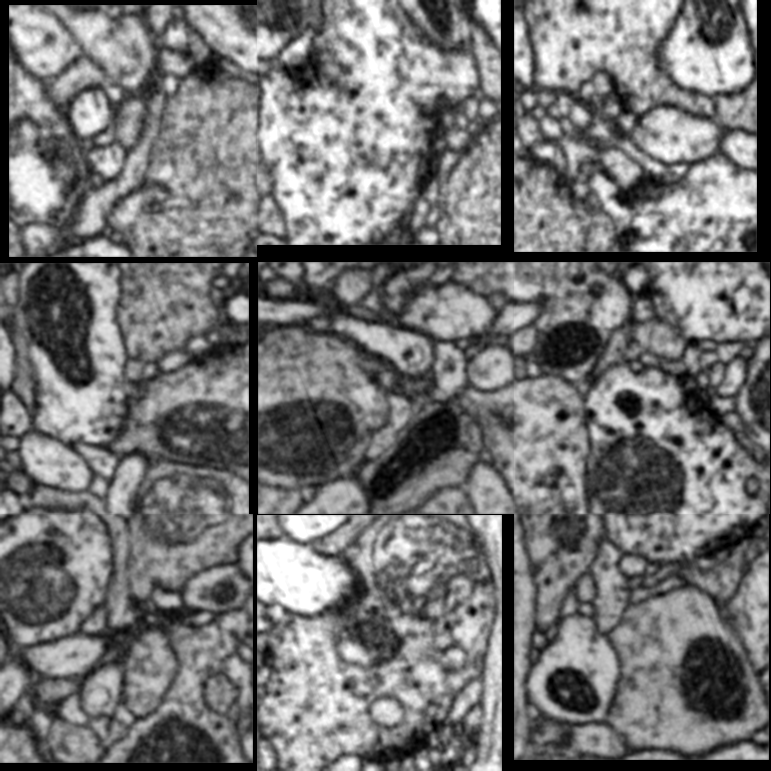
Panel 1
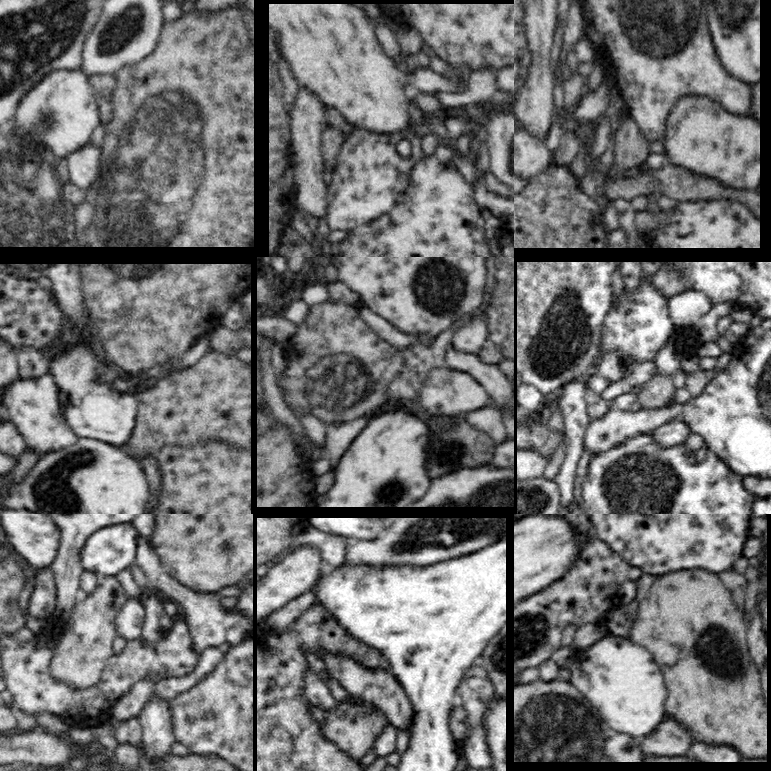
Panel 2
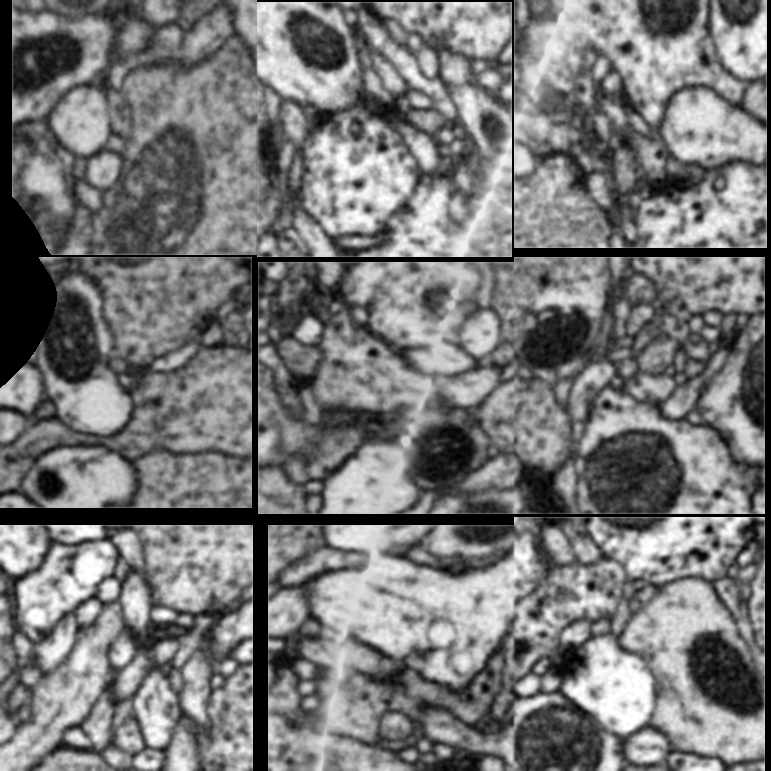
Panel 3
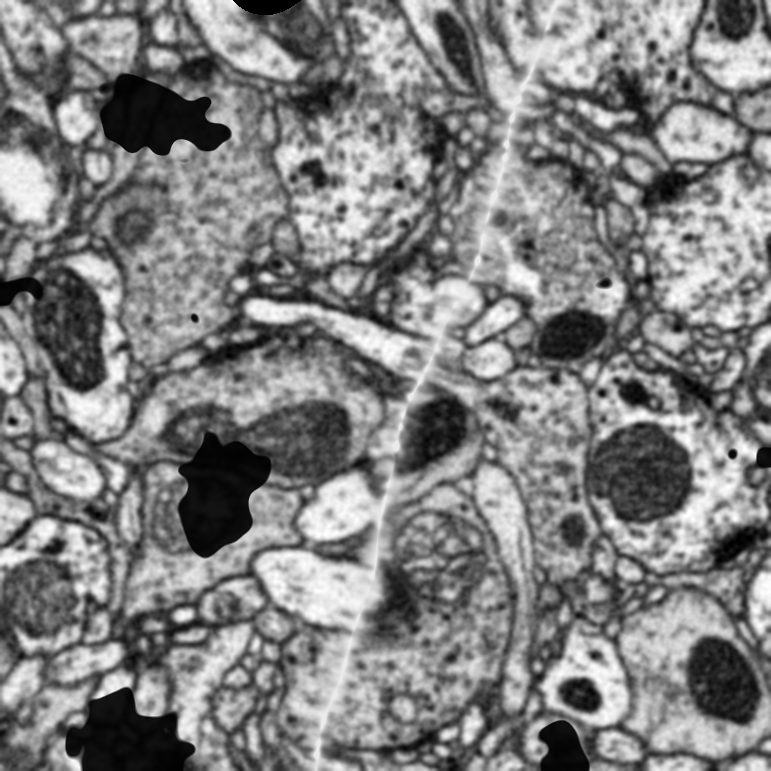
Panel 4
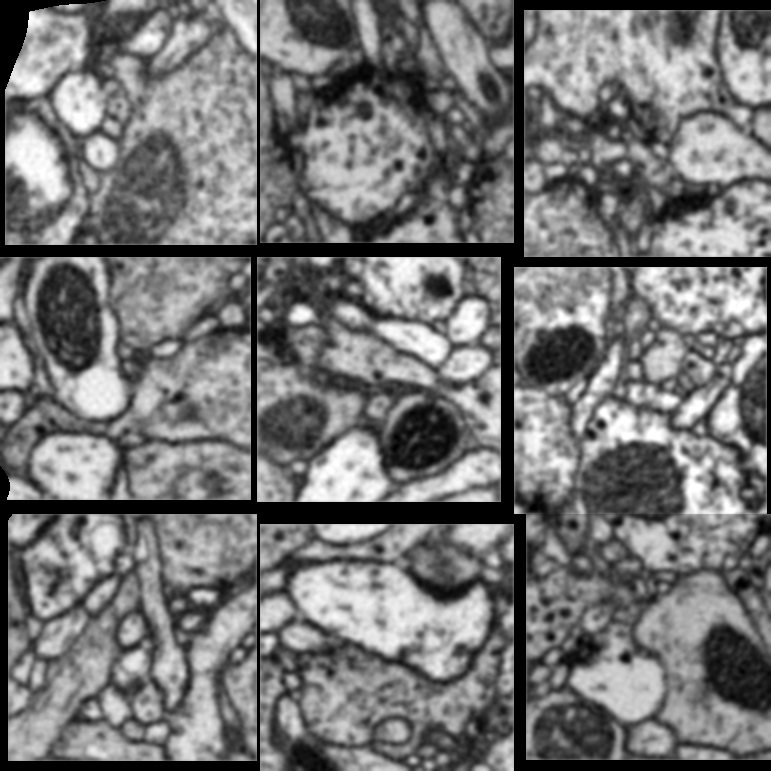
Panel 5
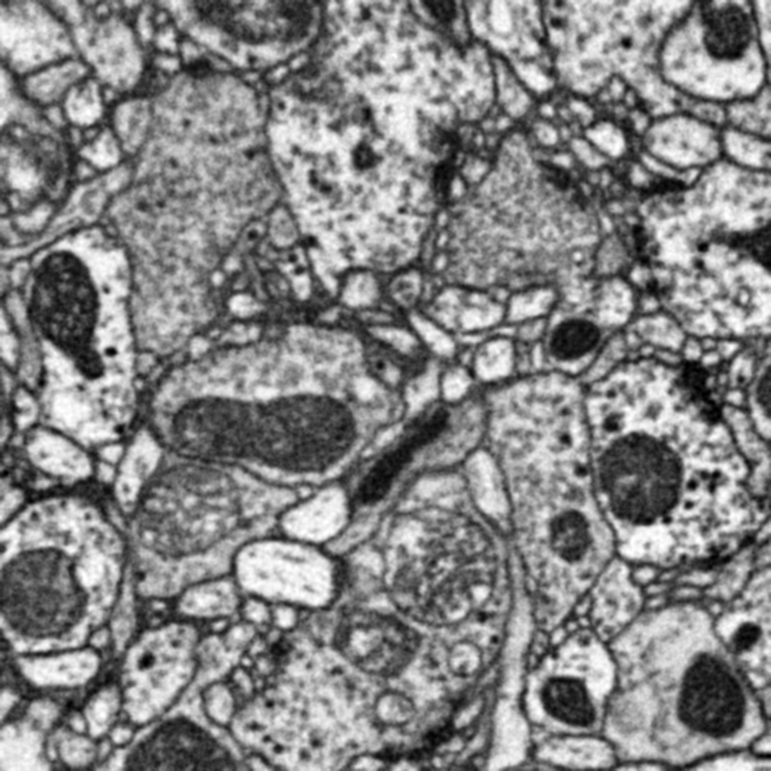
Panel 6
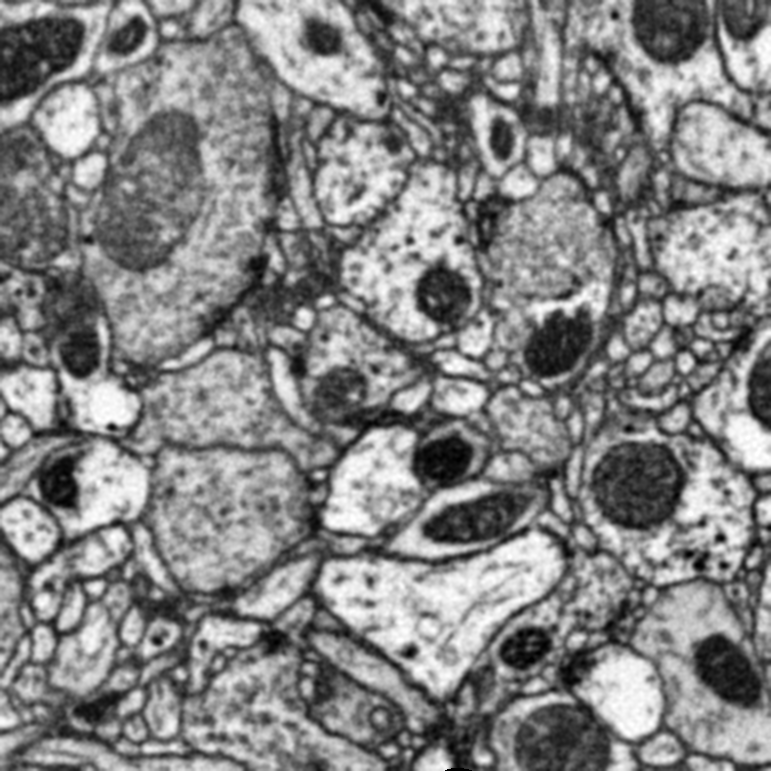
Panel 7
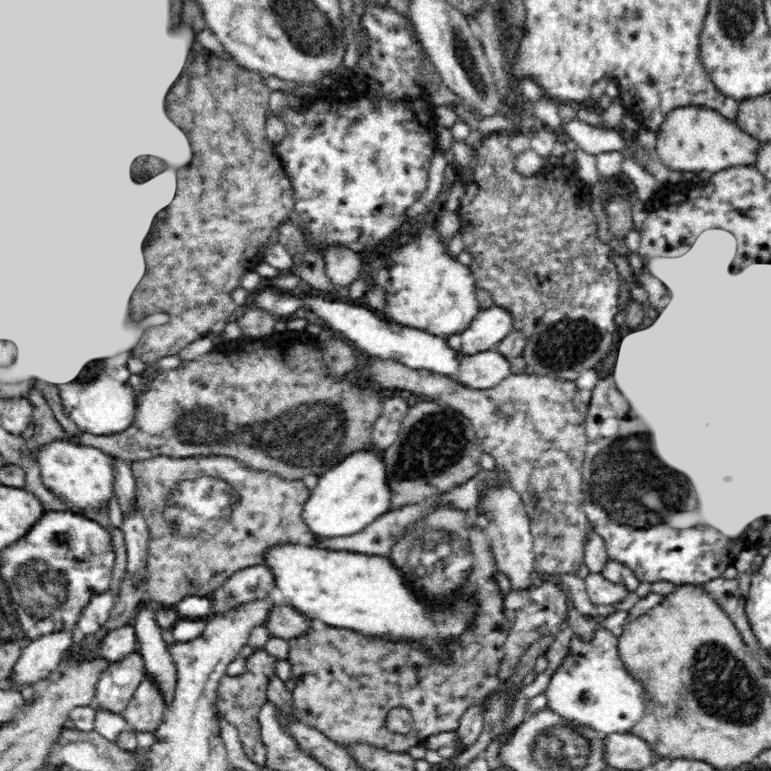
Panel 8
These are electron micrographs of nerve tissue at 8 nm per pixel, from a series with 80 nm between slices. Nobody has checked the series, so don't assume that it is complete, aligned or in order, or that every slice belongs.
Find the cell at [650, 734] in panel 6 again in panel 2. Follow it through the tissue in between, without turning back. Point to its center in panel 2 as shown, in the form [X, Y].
[724, 704]

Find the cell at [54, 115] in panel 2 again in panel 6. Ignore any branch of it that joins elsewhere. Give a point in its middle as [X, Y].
[84, 108]

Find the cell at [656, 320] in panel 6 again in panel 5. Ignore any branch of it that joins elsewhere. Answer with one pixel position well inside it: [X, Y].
[665, 360]

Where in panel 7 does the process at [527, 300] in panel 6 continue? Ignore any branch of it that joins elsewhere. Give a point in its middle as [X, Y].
[475, 340]

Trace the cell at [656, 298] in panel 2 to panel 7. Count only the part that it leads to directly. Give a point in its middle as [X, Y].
[639, 325]

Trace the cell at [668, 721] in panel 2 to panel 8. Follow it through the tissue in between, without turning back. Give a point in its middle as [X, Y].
[628, 752]

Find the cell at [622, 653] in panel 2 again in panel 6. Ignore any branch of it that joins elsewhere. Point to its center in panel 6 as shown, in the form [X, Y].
[567, 694]

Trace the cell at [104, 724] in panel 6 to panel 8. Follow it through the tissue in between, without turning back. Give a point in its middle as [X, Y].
[117, 683]

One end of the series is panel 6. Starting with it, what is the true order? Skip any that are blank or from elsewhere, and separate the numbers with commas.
6, 1, 4, 8, 5, 3, 7, 2

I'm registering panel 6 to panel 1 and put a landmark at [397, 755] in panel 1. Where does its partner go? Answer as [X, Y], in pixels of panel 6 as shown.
[409, 755]

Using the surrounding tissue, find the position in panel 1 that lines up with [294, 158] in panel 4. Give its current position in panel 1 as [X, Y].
[283, 138]

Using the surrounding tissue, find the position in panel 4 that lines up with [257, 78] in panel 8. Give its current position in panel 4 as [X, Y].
[255, 85]

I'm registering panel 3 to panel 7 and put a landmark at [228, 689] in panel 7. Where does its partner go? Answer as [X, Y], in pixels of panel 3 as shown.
[221, 705]

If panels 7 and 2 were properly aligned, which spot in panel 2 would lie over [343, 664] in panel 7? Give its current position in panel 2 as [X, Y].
[335, 668]

